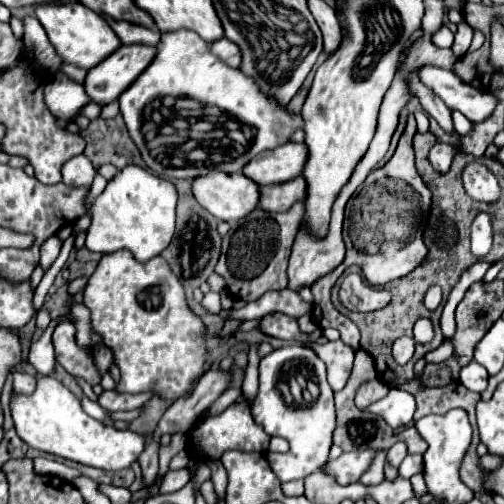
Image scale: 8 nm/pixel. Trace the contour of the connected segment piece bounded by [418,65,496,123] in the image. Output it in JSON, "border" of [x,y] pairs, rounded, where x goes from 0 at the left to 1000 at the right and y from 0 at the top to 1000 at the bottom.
{"border":[[[841,129],[829,137],[833,157],[893,212],[913,220],[937,244],[960,240],[984,212],[984,196],[972,185],[956,185],[921,169],[897,141]]]}

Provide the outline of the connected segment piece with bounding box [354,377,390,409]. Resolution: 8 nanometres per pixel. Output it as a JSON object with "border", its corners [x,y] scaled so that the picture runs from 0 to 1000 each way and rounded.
{"border":[[[742,748],[742,752],[734,752],[734,756],[726,756],[726,760],[718,760],[718,764],[710,768],[706,792],[702,792],[702,796],[706,796],[706,808],[710,808],[710,812],[722,812],[722,808],[730,808],[734,800],[766,788],[770,776],[774,776],[770,764],[766,764],[762,756],[754,756],[750,748]]]}

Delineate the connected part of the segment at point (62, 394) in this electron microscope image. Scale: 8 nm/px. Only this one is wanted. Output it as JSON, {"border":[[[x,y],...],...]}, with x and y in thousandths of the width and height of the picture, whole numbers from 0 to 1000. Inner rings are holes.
{"border":[[[75,748],[63,784],[40,784],[24,776],[20,819],[36,867],[87,899],[103,899],[163,923],[179,923],[206,935],[238,935],[258,927],[286,895],[290,871],[266,855],[234,855],[202,843],[167,819],[159,796],[107,748]]]}

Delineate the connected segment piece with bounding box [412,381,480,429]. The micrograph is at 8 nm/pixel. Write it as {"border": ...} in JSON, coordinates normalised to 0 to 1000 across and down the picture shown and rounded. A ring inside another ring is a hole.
{"border":[[[909,756],[885,764],[885,768],[849,768],[841,780],[817,780],[825,792],[825,819],[821,831],[845,827],[845,823],[881,823],[893,812],[921,812],[933,827],[933,843],[937,851],[944,847],[944,800],[952,796],[948,780],[937,780],[929,772],[921,772],[921,764],[913,764]]]}

